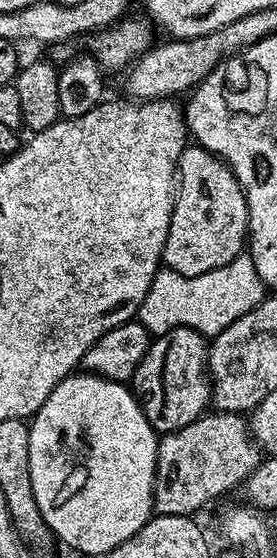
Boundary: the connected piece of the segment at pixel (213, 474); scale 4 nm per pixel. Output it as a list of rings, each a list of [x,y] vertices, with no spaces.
[[[204,412],[197,420],[193,420],[193,424],[185,424],[185,428],[177,428],[159,438],[155,461],[154,513],[194,515],[194,510],[201,509],[206,502],[229,493],[234,486],[242,487],[260,463],[261,447],[251,437],[249,422],[244,415]]]

